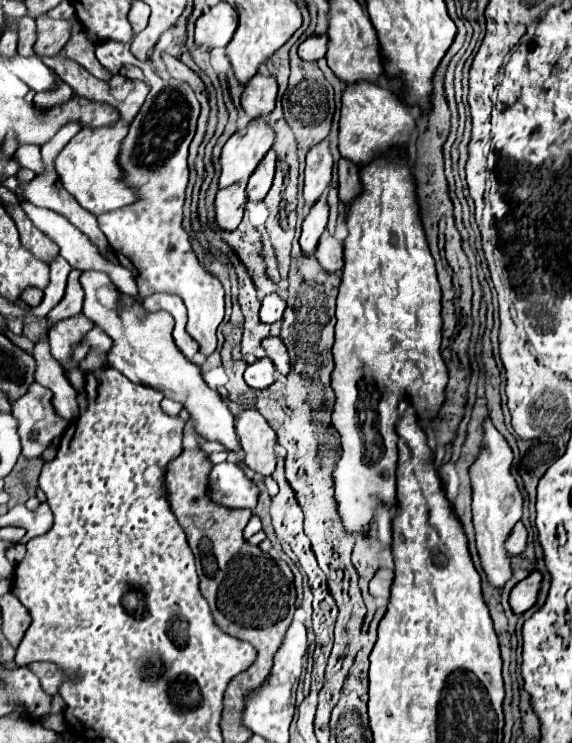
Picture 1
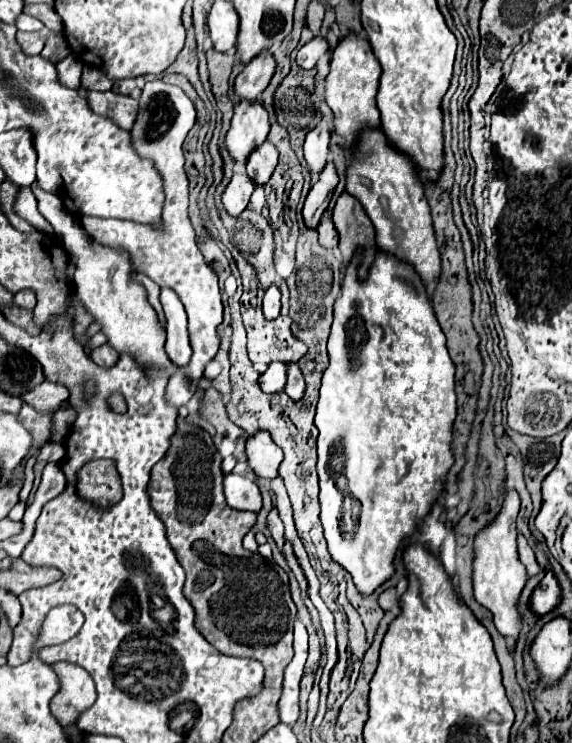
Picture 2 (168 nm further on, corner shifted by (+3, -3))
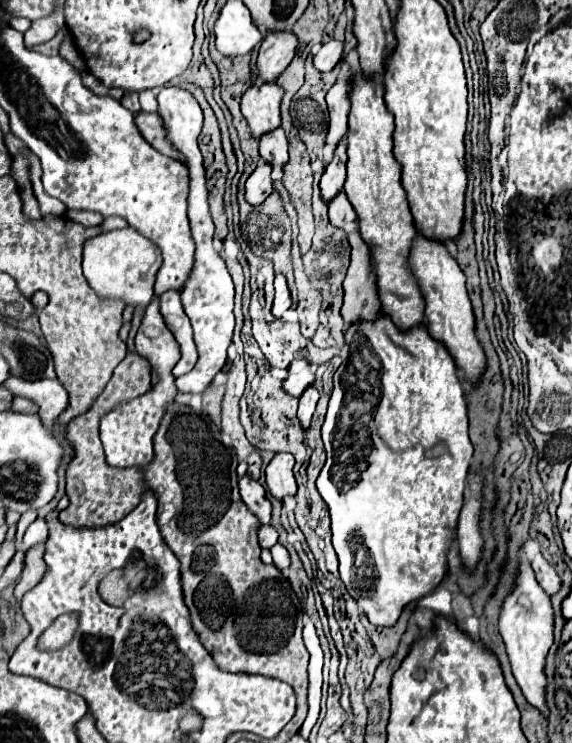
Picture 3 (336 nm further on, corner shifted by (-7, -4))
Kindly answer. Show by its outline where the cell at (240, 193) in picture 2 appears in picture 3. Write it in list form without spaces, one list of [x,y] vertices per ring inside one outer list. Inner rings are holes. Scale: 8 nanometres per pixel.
[[[261,162],[251,176],[247,178],[245,184],[245,198],[249,204],[257,204],[263,202],[269,194],[273,192],[273,184],[271,184],[271,166],[267,162]]]

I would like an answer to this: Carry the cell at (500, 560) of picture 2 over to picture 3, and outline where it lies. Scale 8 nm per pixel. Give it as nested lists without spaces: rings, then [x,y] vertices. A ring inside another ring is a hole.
[[[523,550],[519,552],[519,568],[521,572],[519,572],[517,584],[501,608],[499,632],[503,636],[503,642],[513,666],[513,676],[519,688],[523,690],[523,696],[527,698],[527,702],[531,702],[533,708],[537,708],[547,718],[549,708],[545,702],[545,694],[547,694],[545,658],[553,644],[553,608],[547,594],[543,594],[543,588],[535,582],[535,574]]]

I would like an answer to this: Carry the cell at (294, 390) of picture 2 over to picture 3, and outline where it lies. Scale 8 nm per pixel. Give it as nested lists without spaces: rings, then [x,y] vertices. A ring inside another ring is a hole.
[[[309,386],[303,396],[299,398],[299,410],[297,410],[297,418],[299,418],[299,424],[303,430],[309,428],[311,424],[311,416],[315,412],[315,404],[319,400],[319,392],[315,390],[315,386]]]

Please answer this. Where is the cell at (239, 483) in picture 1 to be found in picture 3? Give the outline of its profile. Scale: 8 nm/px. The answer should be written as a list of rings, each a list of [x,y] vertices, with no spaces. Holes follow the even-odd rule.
[[[241,476],[239,478],[239,492],[247,508],[259,518],[261,524],[269,524],[271,520],[271,502],[265,496],[265,488],[255,482],[251,476]]]

